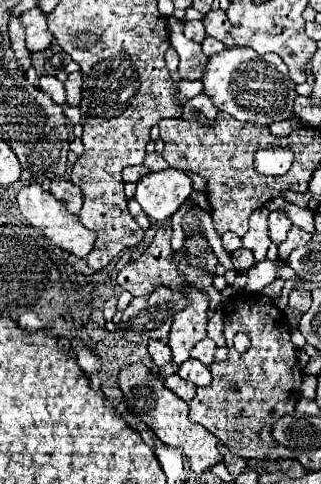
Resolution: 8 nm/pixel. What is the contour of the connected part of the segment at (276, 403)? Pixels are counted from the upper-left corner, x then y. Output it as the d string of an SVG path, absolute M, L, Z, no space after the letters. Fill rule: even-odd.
M233 295L225 307L225 339L229 349L227 359L209 365L213 381L207 387L197 387L197 393L189 403L189 419L211 431L237 457L269 461L295 459L291 449L277 445L271 437L271 423L277 417L295 411L303 381L285 313L273 303L261 305L255 295ZM235 333L249 335L251 343L245 353L235 351Z

